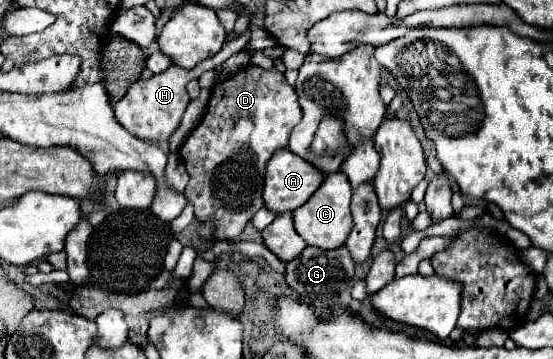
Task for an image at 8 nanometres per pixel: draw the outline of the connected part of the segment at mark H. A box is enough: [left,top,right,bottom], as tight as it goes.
[113,31,249,143]

